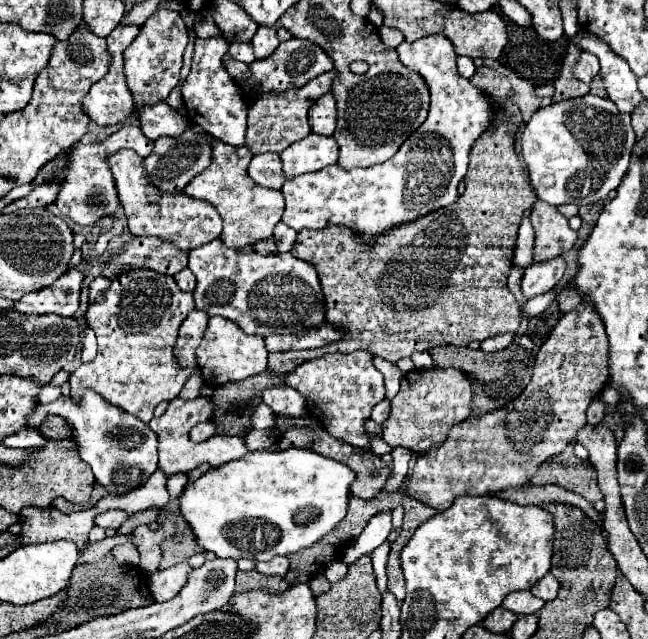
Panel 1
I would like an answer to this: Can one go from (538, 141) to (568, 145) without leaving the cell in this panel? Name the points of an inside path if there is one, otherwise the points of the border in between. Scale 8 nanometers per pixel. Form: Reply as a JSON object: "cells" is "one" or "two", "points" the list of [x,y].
{"cells":"one","points":[[555,146]]}

